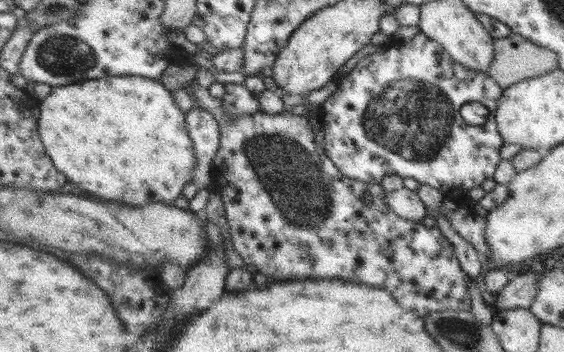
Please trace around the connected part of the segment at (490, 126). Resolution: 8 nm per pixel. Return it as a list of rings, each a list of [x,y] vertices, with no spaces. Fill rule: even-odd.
[[[419,31],[409,39],[409,41],[393,41],[384,49],[364,56],[357,61],[357,64],[345,76],[340,78],[334,93],[331,93],[319,106],[317,118],[323,126],[323,144],[321,148],[324,155],[333,162],[333,165],[339,170],[339,173],[342,173],[345,177],[372,184],[378,184],[384,175],[395,174],[402,178],[411,177],[411,179],[415,179],[415,181],[420,184],[427,184],[432,188],[438,189],[443,197],[449,197],[449,199],[455,197],[455,199],[459,199],[459,194],[467,195],[469,189],[479,187],[485,179],[489,179],[500,160],[499,149],[501,149],[504,143],[494,122],[494,111],[496,110],[501,92],[502,89],[487,73],[465,69],[461,63],[453,61],[438,43],[431,41],[431,38],[428,38]],[[471,101],[477,101],[477,103],[481,103],[481,105],[487,109],[487,122],[484,124],[477,126],[467,125],[463,122],[461,116],[459,116],[459,107],[461,107],[463,103],[471,103]]]

